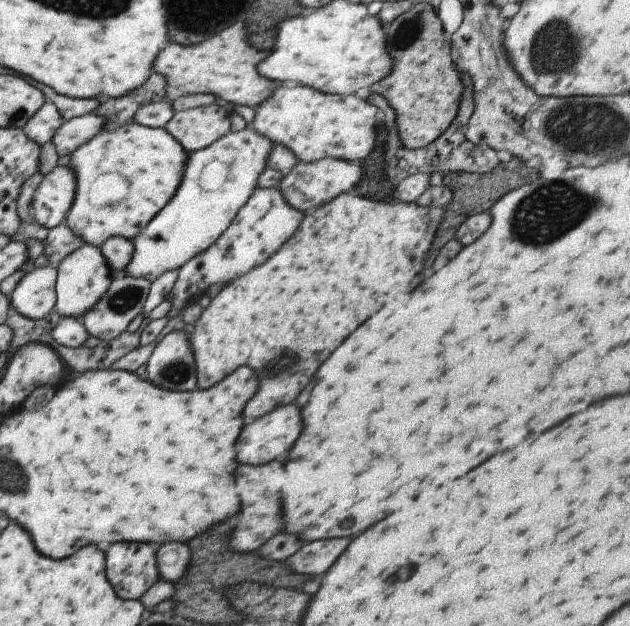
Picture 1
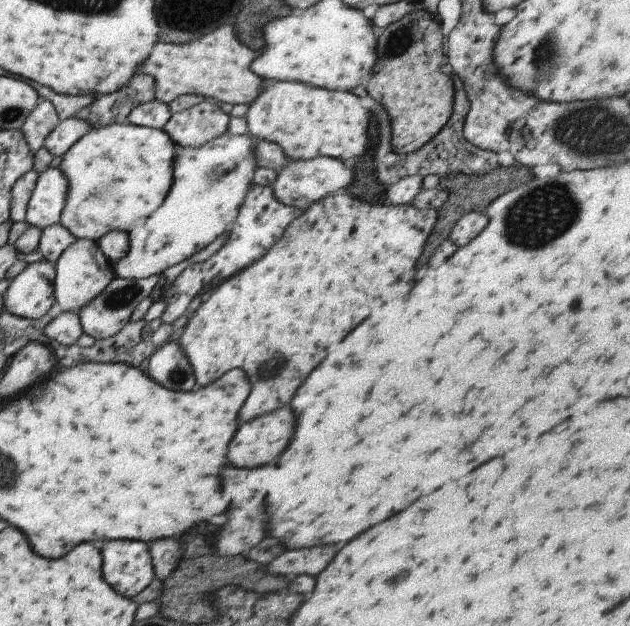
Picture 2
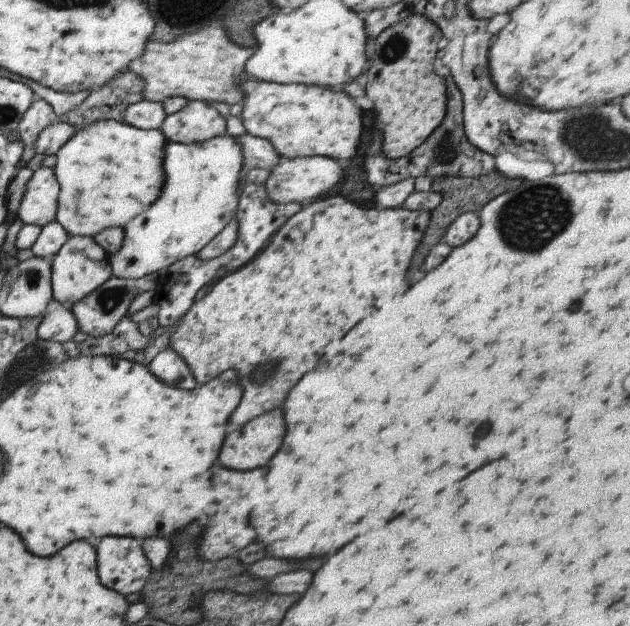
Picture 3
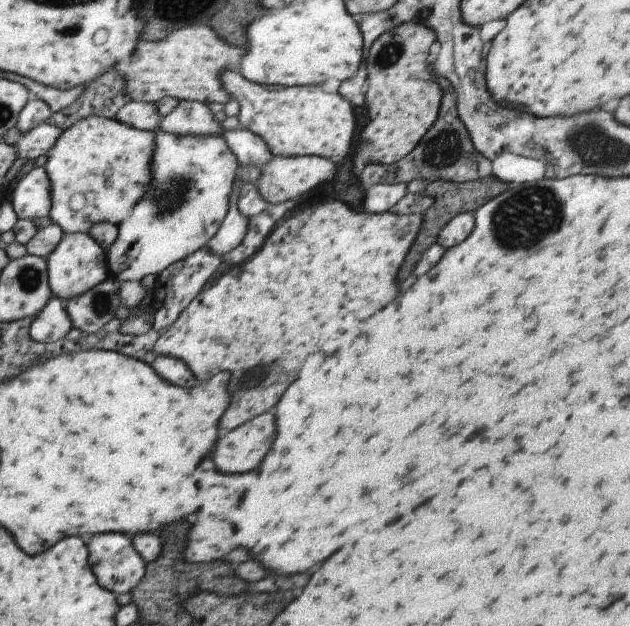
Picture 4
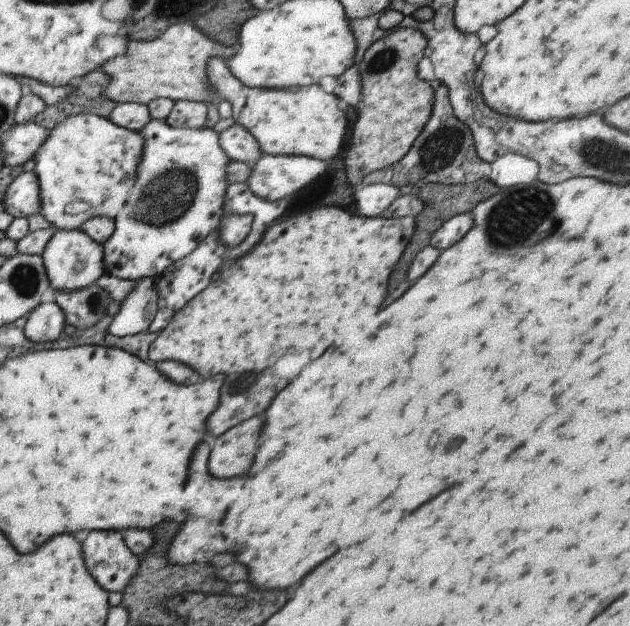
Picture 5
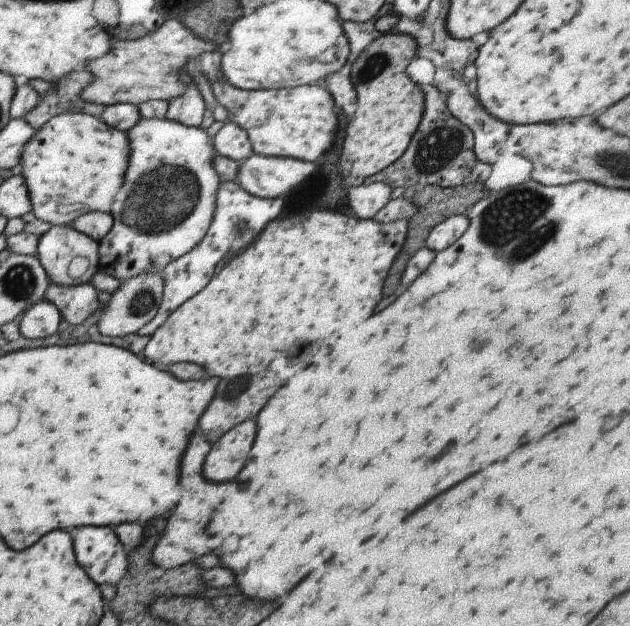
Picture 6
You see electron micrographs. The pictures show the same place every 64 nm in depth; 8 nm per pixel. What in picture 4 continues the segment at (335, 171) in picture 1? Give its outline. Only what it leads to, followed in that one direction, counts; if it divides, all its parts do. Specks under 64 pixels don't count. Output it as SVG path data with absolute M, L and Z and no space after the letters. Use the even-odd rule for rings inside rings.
M273 156L271 162L263 170L257 170L255 184L257 184L263 200L267 200L269 204L283 204L289 200L295 202L297 198L303 198L305 194L309 194L309 190L331 180L333 176L335 176L335 166L327 158L321 158L321 156L295 156L295 158Z

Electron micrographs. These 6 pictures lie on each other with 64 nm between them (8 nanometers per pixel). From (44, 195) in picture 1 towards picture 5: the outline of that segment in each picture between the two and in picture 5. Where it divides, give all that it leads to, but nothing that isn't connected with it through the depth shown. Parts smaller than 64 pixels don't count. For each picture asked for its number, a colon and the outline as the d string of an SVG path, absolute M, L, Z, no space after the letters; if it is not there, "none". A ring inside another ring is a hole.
2: M47 168L39 174L25 210L25 222L39 230L59 224L67 196L67 180L59 168Z
3: M39 168L27 182L25 196L17 210L17 218L23 224L45 226L55 222L57 204L59 204L59 180L55 178L53 168Z
4: M33 168L29 174L25 174L15 190L11 192L11 208L17 220L37 220L37 218L49 218L49 184L47 174L43 168Z
5: M25 172L11 180L3 194L3 208L11 218L27 218L31 214L39 214L39 184L35 172Z

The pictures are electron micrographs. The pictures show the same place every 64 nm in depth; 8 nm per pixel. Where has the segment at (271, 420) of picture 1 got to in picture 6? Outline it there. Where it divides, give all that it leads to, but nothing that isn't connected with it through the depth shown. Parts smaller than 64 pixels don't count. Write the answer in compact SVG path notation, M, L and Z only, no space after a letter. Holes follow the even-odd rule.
M253 418L225 432L215 444L211 444L211 450L203 464L203 476L211 482L233 480L249 456L253 438L255 438Z

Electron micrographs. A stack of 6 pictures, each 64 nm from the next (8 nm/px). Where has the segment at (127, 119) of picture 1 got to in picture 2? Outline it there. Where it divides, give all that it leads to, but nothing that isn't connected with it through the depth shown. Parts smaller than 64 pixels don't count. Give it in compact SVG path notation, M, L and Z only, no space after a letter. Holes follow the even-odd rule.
M135 74L125 86L115 92L99 94L89 106L81 108L73 118L85 120L91 128L107 124L127 124L127 114L145 102L153 102L153 84L151 76Z

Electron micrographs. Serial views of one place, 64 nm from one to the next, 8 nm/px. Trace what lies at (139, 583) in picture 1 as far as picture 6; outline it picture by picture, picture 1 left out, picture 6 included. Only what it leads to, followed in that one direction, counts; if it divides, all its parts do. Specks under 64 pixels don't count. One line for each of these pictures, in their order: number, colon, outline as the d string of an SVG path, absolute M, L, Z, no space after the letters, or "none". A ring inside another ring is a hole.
2: M103 542L99 554L103 580L127 600L143 592L155 580L149 548L145 542Z
3: M101 538L95 556L99 582L123 598L141 592L153 572L141 542L133 538Z
4: M99 534L99 536L91 536L89 542L87 542L87 550L89 550L91 570L95 572L97 584L103 590L109 590L109 592L113 592L113 594L119 596L119 594L125 594L125 592L133 592L139 586L139 582L145 578L147 564L133 550L129 536L121 536L121 534Z
5: M89 532L81 542L83 566L93 582L109 592L123 592L137 572L139 560L125 546L121 532Z
6: M77 528L73 544L75 562L95 586L115 586L125 576L127 550L117 540L113 528Z

